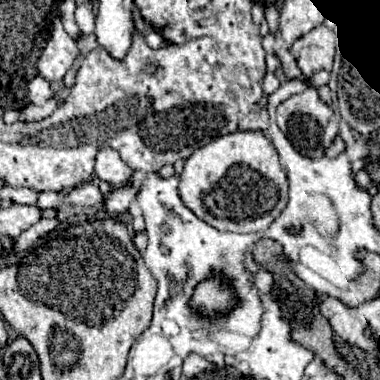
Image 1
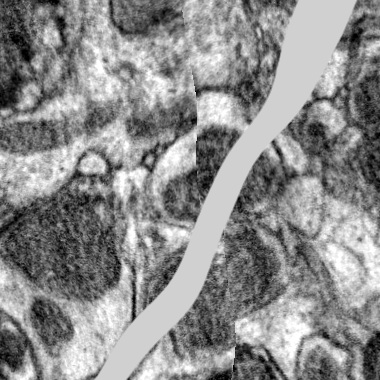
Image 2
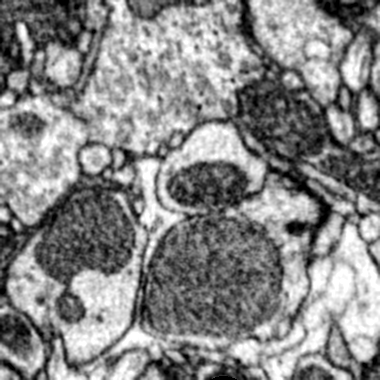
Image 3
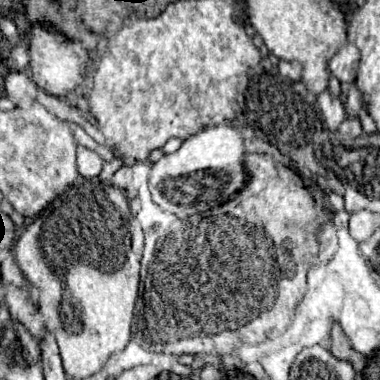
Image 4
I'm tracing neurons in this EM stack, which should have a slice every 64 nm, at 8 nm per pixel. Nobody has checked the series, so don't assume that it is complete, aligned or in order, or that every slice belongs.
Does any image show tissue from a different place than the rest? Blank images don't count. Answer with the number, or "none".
none

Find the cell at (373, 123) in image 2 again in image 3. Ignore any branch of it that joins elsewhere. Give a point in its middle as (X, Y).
(369, 116)

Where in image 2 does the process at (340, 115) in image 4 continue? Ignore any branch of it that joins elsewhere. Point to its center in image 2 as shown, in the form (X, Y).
(325, 122)

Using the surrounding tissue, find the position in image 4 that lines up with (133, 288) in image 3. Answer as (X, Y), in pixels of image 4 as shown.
(133, 299)

